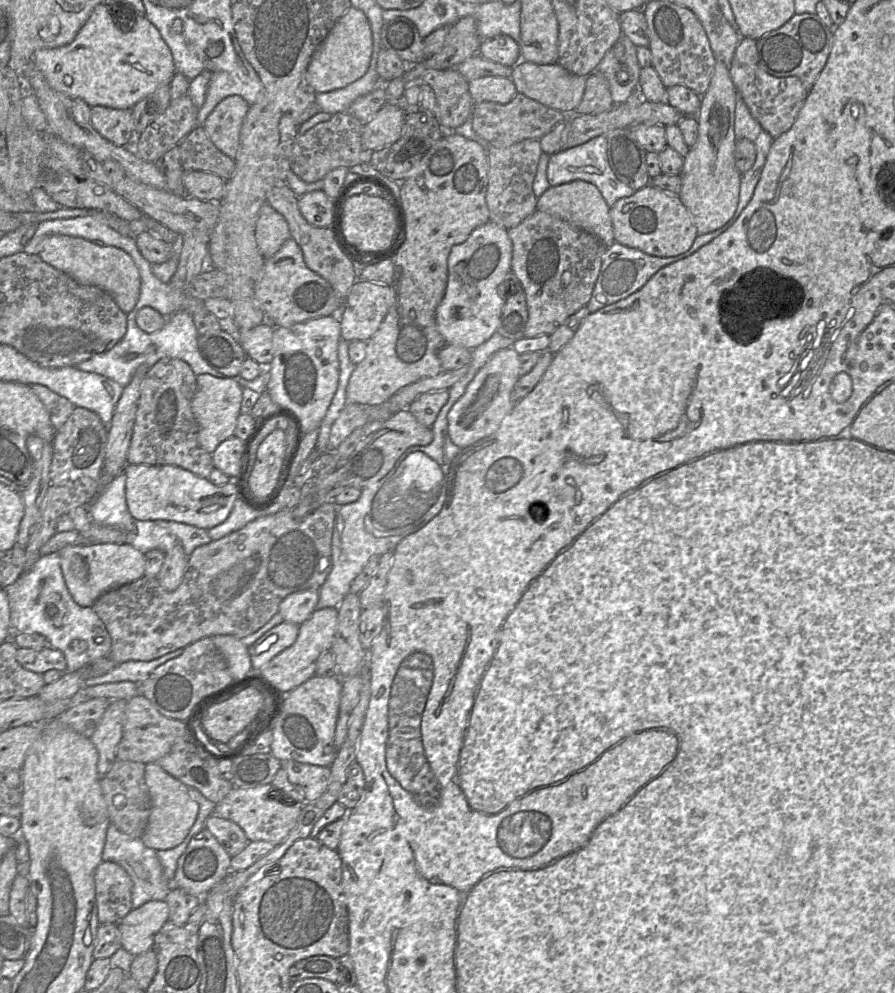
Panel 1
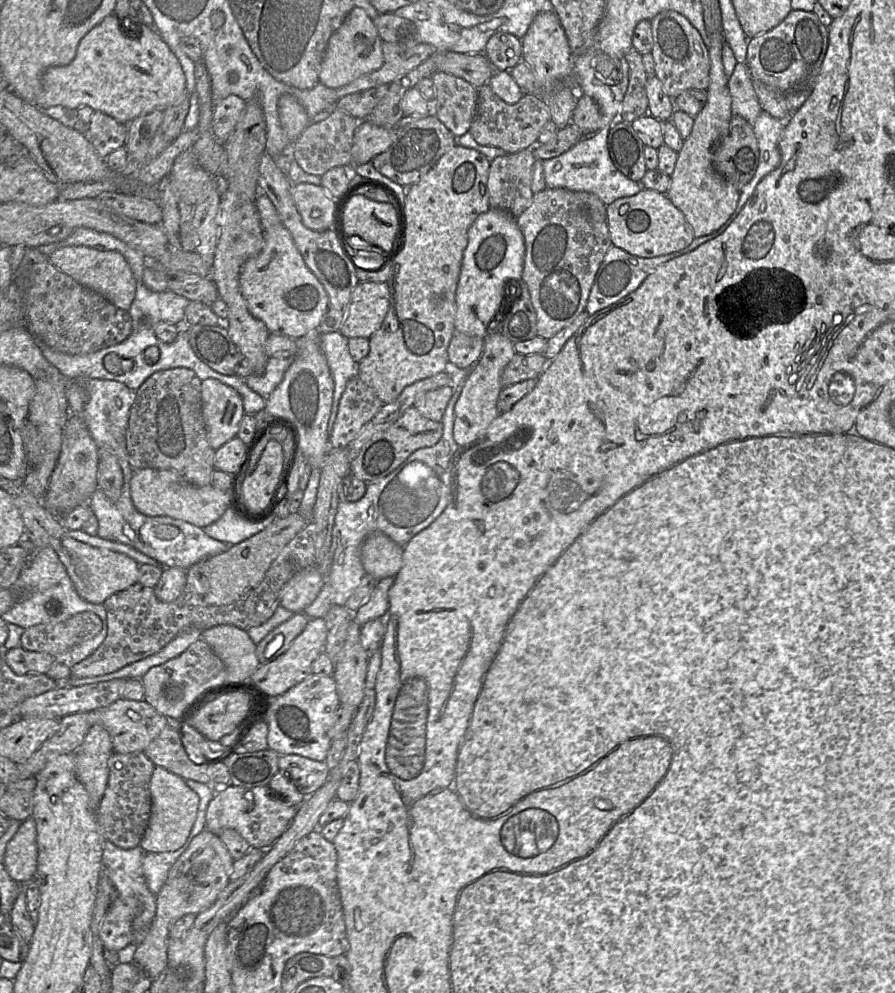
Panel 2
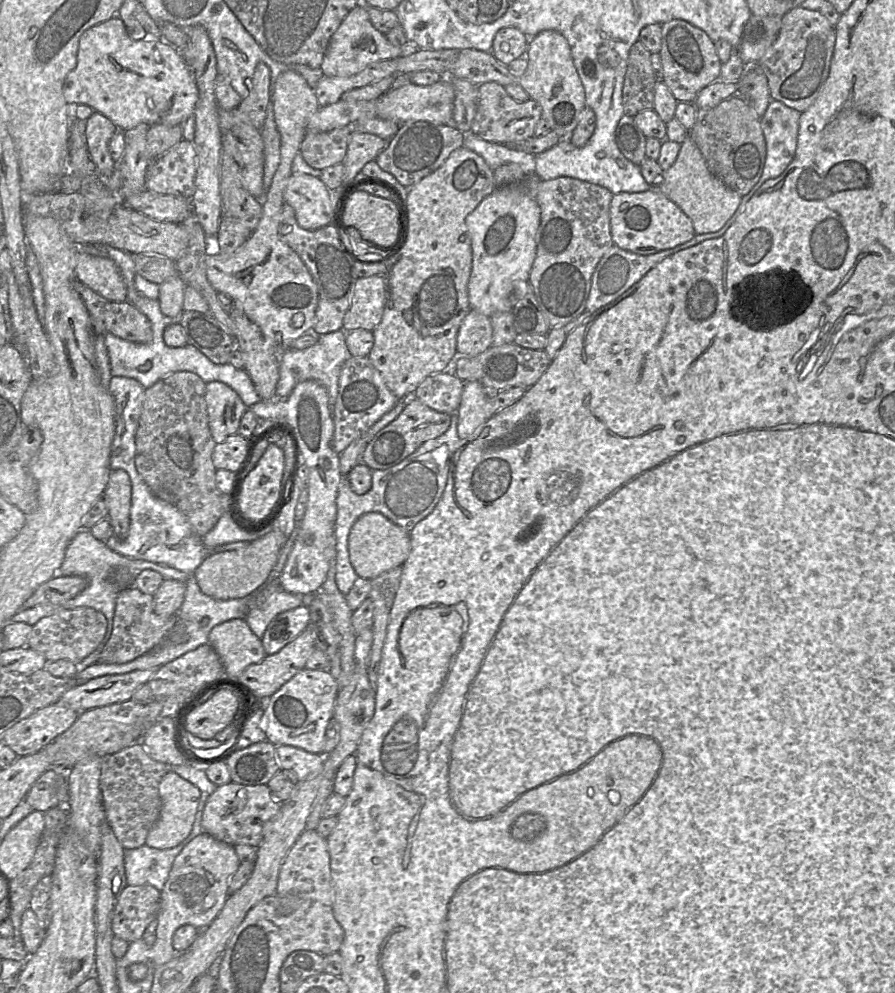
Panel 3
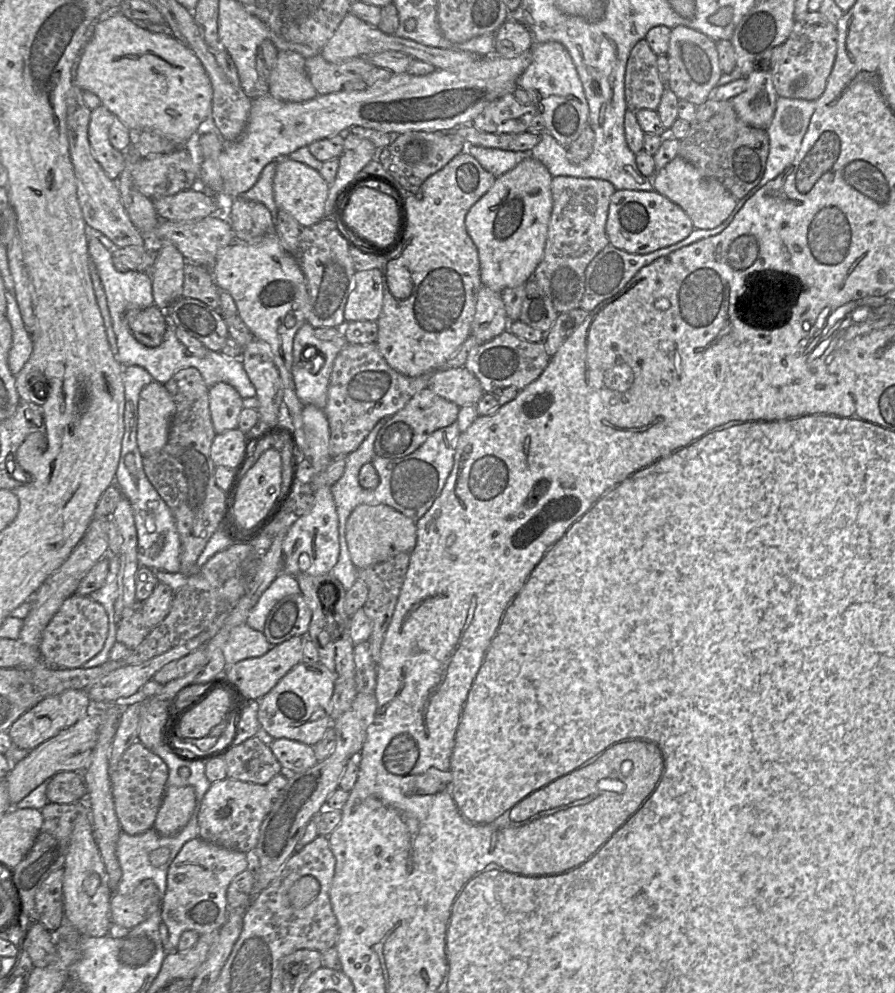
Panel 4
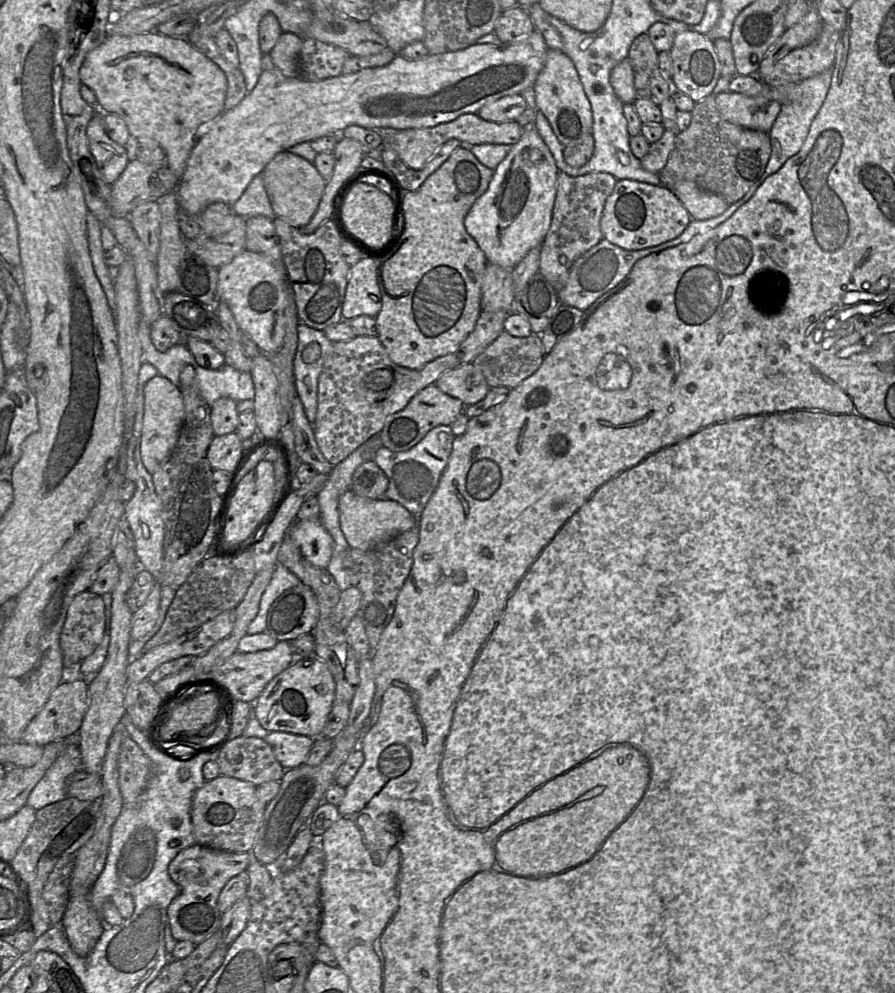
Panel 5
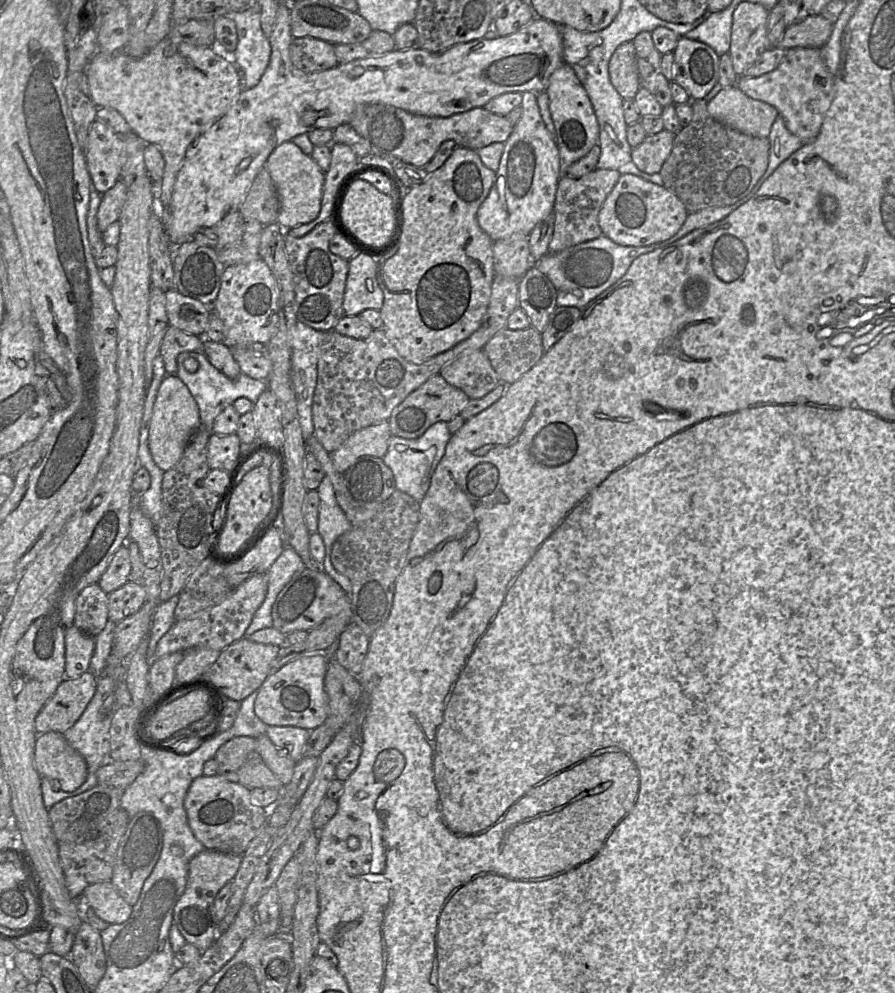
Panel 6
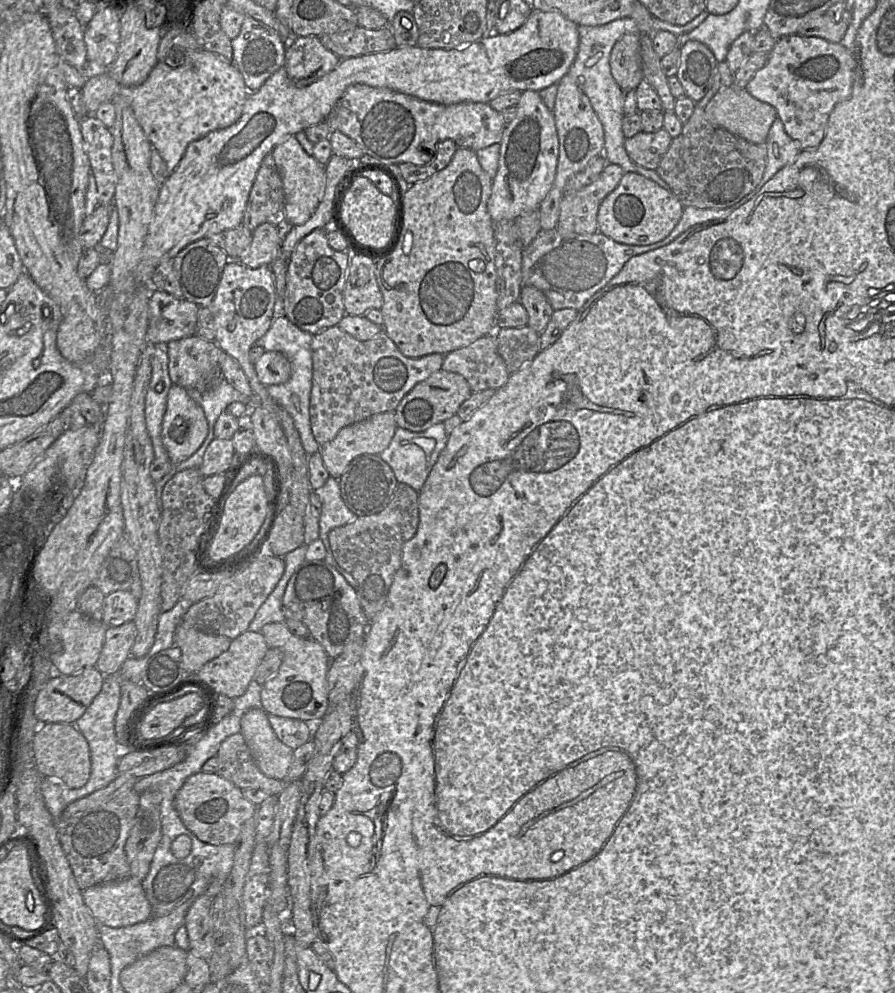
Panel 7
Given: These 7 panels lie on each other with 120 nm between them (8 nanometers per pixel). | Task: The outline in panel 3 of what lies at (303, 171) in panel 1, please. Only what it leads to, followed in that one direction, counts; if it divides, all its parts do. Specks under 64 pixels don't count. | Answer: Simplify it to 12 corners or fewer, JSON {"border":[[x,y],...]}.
{"border":[[352,126],[307,132],[300,153],[322,171],[343,161]]}

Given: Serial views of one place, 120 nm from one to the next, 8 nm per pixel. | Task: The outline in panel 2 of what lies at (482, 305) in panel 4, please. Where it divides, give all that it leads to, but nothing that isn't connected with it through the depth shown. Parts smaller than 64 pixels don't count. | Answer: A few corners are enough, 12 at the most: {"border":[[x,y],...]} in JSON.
{"border":[[455,332],[448,360],[469,371],[480,359],[484,338]]}

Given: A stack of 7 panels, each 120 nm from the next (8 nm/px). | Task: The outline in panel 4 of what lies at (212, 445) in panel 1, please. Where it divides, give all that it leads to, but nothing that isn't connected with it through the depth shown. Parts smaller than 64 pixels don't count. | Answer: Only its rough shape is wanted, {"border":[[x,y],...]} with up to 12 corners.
{"border":[[231,385],[208,389],[216,434],[237,428],[243,399]]}

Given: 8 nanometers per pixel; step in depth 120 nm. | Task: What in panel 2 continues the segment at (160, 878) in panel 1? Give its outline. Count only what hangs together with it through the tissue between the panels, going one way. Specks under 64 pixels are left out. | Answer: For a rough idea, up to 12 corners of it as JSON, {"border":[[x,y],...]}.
{"border":[[104,841],[103,873],[119,897],[143,905],[134,932],[147,932],[156,895],[143,873],[140,845],[122,849]]}

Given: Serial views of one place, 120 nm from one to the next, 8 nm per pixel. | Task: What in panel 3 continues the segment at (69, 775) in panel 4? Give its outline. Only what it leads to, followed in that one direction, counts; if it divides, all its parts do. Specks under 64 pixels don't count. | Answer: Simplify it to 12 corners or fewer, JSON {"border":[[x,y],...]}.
{"border":[[50,769],[25,801],[35,811],[67,805],[68,771]]}

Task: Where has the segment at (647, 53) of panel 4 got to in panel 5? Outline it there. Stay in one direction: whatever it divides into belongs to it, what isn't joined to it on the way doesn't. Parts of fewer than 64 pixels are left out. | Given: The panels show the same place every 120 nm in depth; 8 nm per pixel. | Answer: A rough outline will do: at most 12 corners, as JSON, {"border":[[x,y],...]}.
{"border":[[645,32],[628,58],[637,97],[660,105],[670,90]]}

